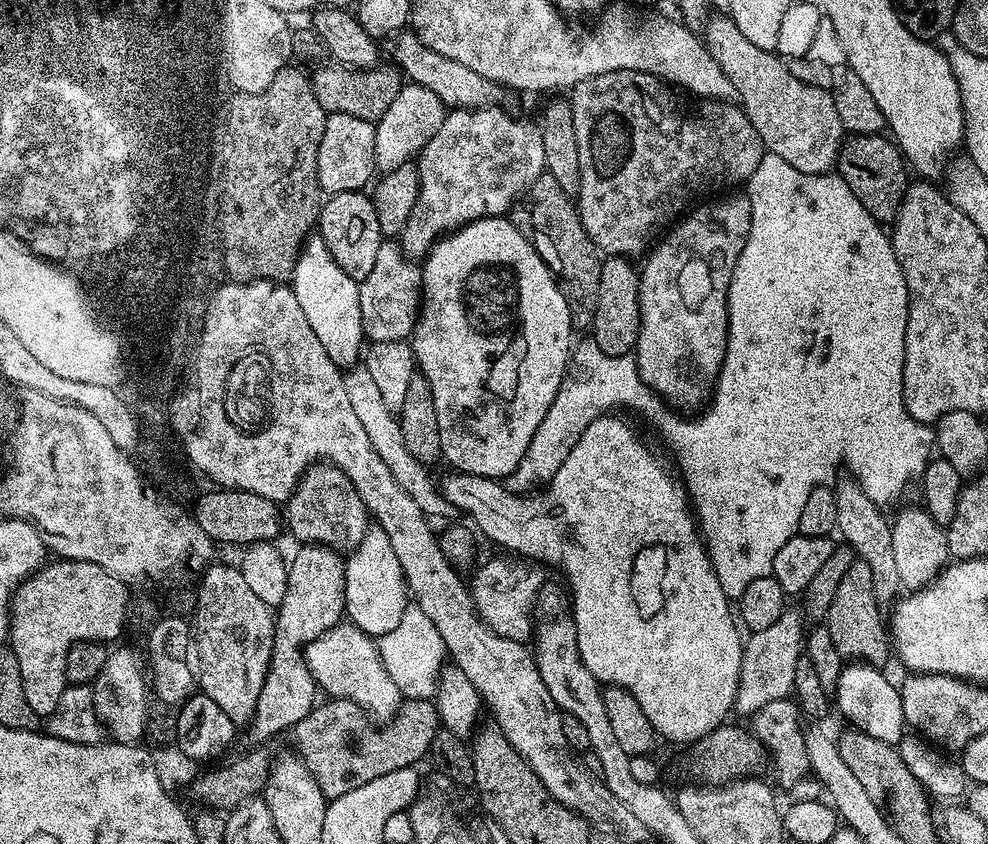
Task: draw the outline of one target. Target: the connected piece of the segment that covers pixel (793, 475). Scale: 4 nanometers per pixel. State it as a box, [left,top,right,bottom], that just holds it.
[506,151,936,602]

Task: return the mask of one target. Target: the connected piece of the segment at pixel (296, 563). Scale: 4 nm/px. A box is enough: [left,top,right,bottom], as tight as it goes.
[247,544,346,746]

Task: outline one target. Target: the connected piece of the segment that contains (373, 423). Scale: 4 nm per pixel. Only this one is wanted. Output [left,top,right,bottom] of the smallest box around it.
[343,366,458,522]

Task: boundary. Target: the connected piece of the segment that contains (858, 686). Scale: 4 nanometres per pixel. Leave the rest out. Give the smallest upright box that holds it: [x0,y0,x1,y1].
[834,662,906,745]

